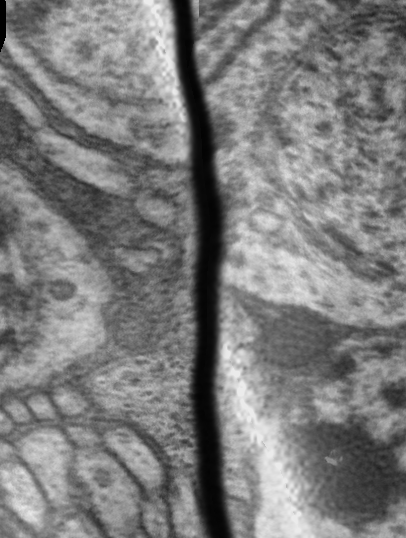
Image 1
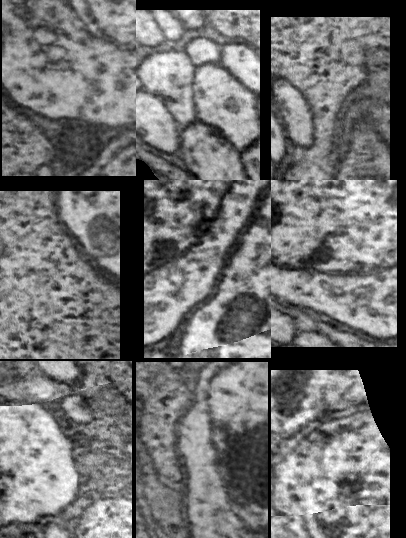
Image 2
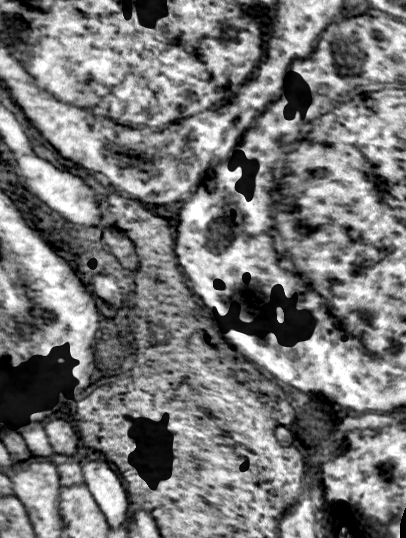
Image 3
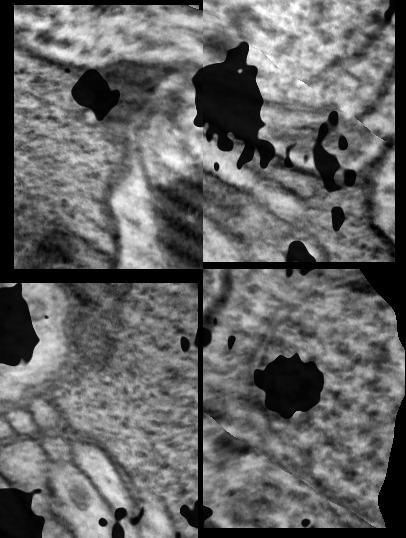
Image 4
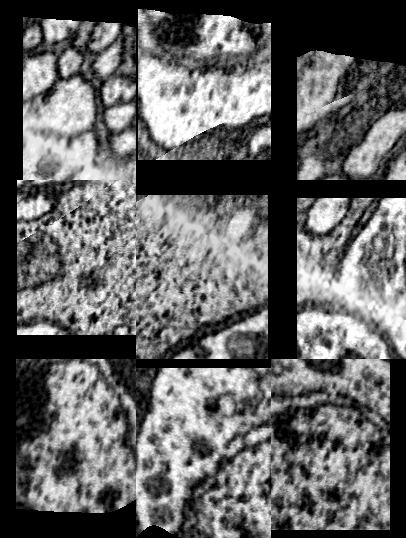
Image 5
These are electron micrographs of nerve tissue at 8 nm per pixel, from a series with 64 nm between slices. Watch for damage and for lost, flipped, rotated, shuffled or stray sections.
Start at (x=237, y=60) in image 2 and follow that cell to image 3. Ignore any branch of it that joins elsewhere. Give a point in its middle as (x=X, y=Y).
(x=106, y=487)

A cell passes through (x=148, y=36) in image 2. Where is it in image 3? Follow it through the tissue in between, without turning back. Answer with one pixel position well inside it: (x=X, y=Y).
(x=18, y=448)

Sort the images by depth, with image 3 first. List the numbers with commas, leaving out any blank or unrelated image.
3, 1, 4, 5, 2

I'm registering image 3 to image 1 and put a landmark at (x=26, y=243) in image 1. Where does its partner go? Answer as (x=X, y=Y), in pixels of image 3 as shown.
(x=14, y=271)

